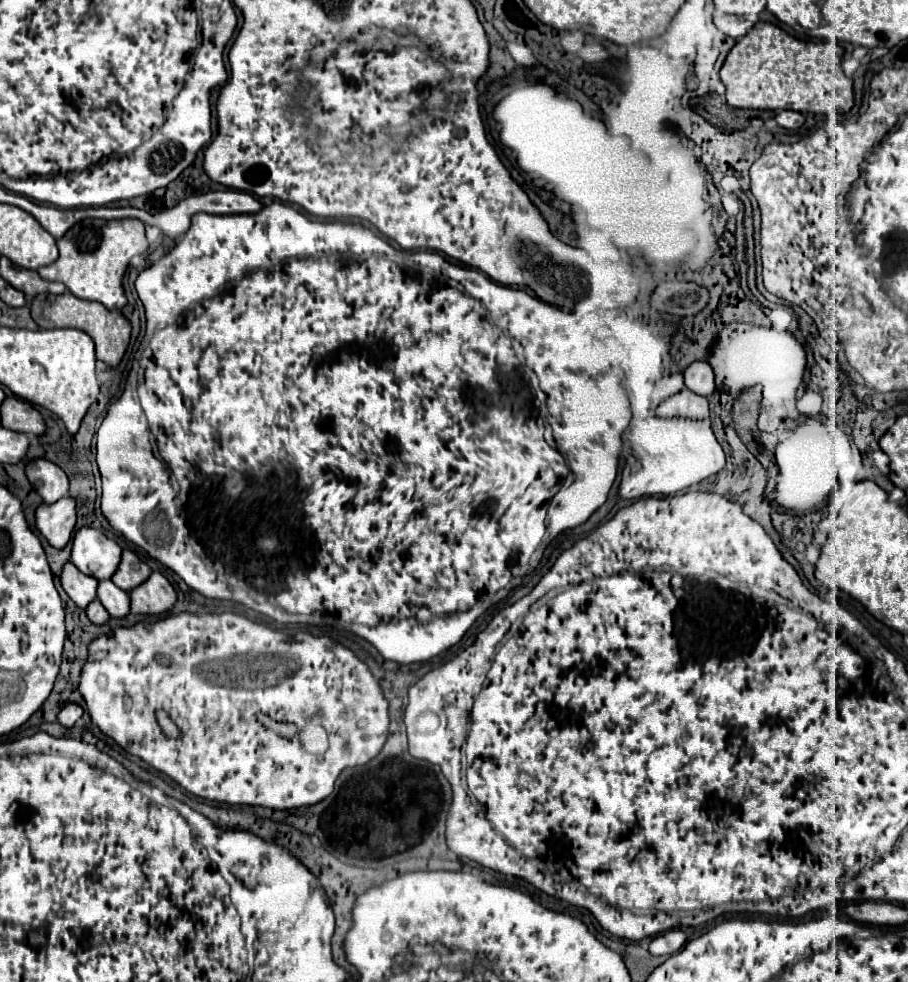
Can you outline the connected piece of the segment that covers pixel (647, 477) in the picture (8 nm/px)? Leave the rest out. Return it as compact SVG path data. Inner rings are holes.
M651 416L643 422L633 424L629 430L629 452L625 456L623 480L619 496L635 500L639 496L675 494L681 492L711 474L717 474L725 466L725 452L711 432L711 420L691 418L659 418ZM675 428L675 438L673 438Z

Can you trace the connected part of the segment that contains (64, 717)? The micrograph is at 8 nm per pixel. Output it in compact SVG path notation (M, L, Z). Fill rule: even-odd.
M67 704L59 714L57 714L57 722L65 728L71 728L79 718L83 716L83 708L77 704Z

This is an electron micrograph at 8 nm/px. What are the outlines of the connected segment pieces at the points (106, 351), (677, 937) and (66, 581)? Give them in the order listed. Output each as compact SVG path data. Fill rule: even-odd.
M63 292L59 296L55 296L55 294L39 294L35 300L29 302L29 308L31 308L31 318L37 322L39 328L53 326L53 328L77 328L77 330L83 330L95 342L97 360L101 360L101 362L105 362L109 366L117 366L121 362L121 358L123 358L125 350L127 350L129 338L131 338L131 324L121 312L111 312L99 302L79 300L71 292Z
M669 930L669 932L659 934L651 940L649 952L653 956L671 956L683 948L685 940L687 940L687 936L683 930Z
M65 562L61 570L61 586L79 608L87 608L87 604L95 600L97 594L97 580L77 570L73 562Z

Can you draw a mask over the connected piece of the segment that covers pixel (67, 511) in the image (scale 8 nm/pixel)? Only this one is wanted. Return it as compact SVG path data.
M65 496L63 500L57 500L55 504L41 502L35 510L35 526L37 530L49 540L51 546L63 548L75 530L75 500L71 496Z

